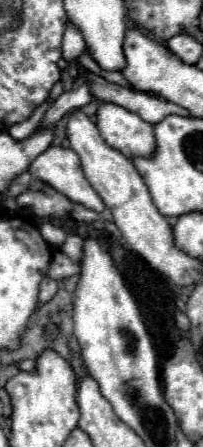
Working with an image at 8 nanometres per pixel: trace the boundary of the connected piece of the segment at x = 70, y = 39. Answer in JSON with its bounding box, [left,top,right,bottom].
[62,22,86,62]

